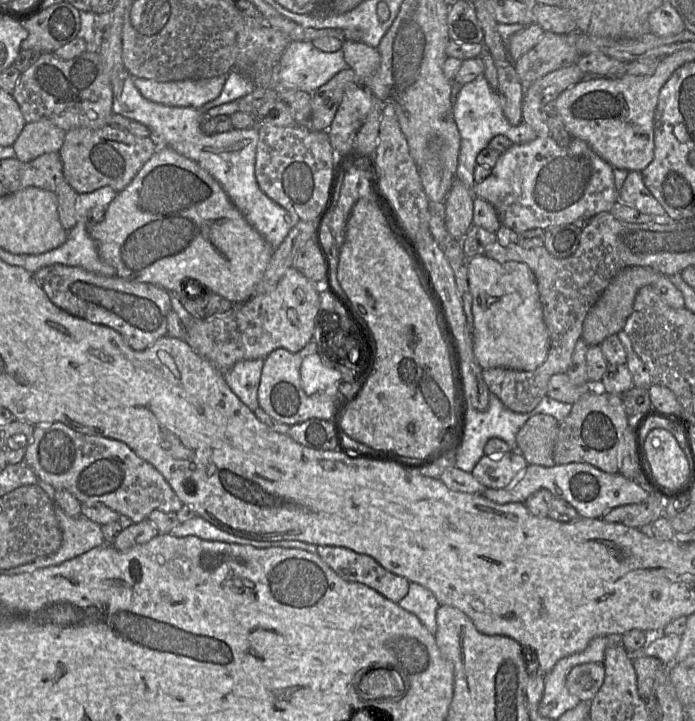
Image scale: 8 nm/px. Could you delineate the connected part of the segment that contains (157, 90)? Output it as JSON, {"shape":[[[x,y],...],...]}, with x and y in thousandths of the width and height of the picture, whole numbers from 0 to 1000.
{"shape":[[[328,101],[292,111],[240,114],[191,107],[191,115],[214,140],[239,147],[286,151],[317,132],[327,105]]]}

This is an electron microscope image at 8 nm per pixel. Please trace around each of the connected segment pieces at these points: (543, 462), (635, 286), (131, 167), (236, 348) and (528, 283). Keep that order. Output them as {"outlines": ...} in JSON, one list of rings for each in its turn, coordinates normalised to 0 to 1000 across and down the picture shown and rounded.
{"outlines":[[[[770,574],[748,594],[742,614],[760,645],[794,648],[800,645],[796,624],[804,587],[793,576]]],[[[904,370],[894,374],[866,405],[858,420],[847,430],[837,451],[836,469],[847,479],[862,479],[876,466],[895,459],[911,430],[917,405],[927,397],[940,395],[951,380],[937,372]]],[[[151,175],[96,182],[83,214],[92,247],[111,269],[129,268],[151,258],[170,268],[187,255],[224,209],[226,200],[217,190],[197,190],[183,180]]],[[[419,370],[413,373],[397,399],[387,408],[363,411],[353,419],[335,420],[335,426],[322,434],[295,442],[278,441],[276,447],[265,454],[265,473],[285,492],[319,516],[329,513],[348,499],[380,498],[400,483],[427,490],[449,472],[456,447],[465,447],[465,436],[460,437],[460,402],[459,393],[450,393],[424,370]]],[[[685,354],[673,361],[673,394],[679,409],[682,444],[681,490],[692,510],[767,515],[776,509],[787,495],[791,470],[781,441],[771,386],[764,373],[755,365],[717,363],[698,354]]]]}

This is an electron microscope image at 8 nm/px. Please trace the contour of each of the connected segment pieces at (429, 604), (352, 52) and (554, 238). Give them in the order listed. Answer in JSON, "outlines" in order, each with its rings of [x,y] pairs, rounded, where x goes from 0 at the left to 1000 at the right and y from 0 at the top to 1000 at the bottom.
{"outlines":[[[[588,809],[586,825],[573,839],[596,852],[613,872],[624,881],[629,874],[627,847],[633,840],[624,824],[601,809]]],[[[495,55],[491,71],[502,94],[509,98],[515,117],[525,119],[547,90],[544,68],[522,58]]],[[[824,311],[790,315],[784,319],[783,343],[800,358],[812,359],[826,352],[830,347],[836,318]]]]}

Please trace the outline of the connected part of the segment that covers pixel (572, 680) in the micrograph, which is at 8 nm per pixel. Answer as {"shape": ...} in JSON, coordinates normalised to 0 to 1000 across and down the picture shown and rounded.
{"shape":[[[842,920],[826,924],[814,939],[817,958],[835,969],[849,974],[866,951],[871,926],[866,920]]]}

